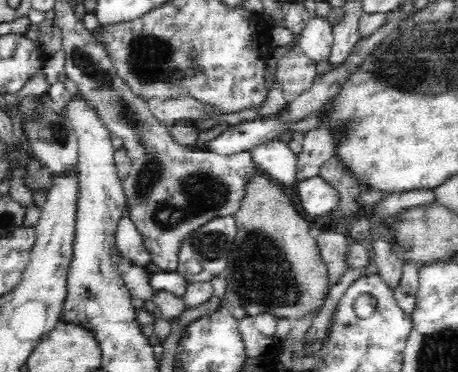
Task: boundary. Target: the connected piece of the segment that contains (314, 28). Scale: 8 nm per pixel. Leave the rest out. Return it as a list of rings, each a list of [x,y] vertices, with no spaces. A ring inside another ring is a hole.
[[[327,17],[311,18],[299,37],[299,49],[315,64],[329,59],[334,44],[332,30]]]

